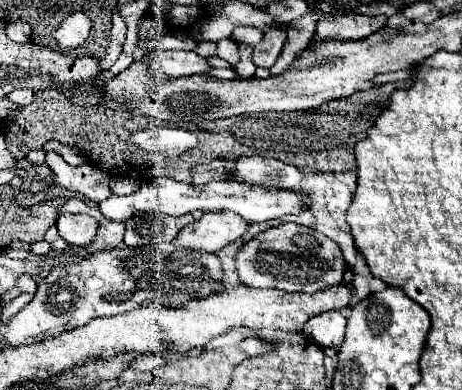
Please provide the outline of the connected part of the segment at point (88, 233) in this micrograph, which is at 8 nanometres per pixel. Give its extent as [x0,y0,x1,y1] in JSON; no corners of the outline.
[58,214,98,246]

